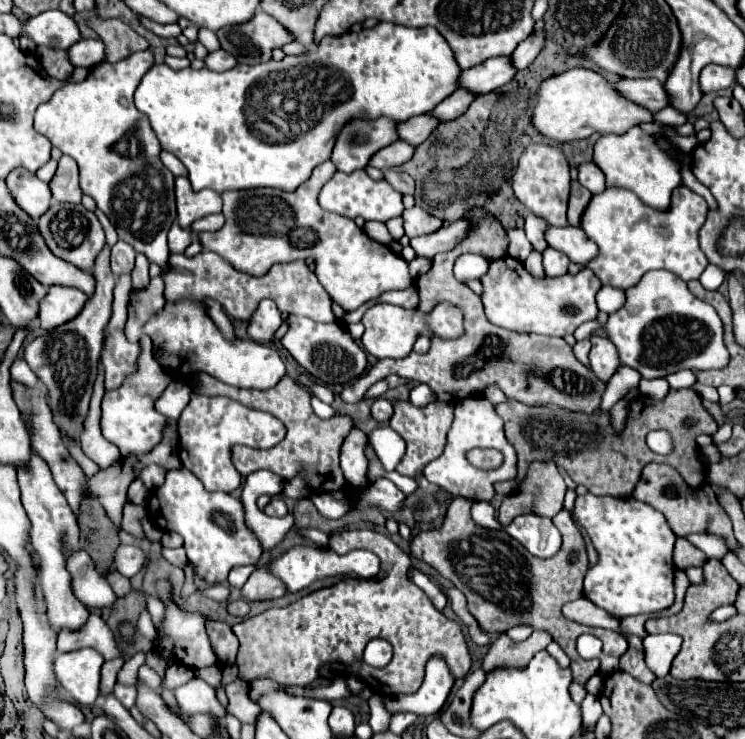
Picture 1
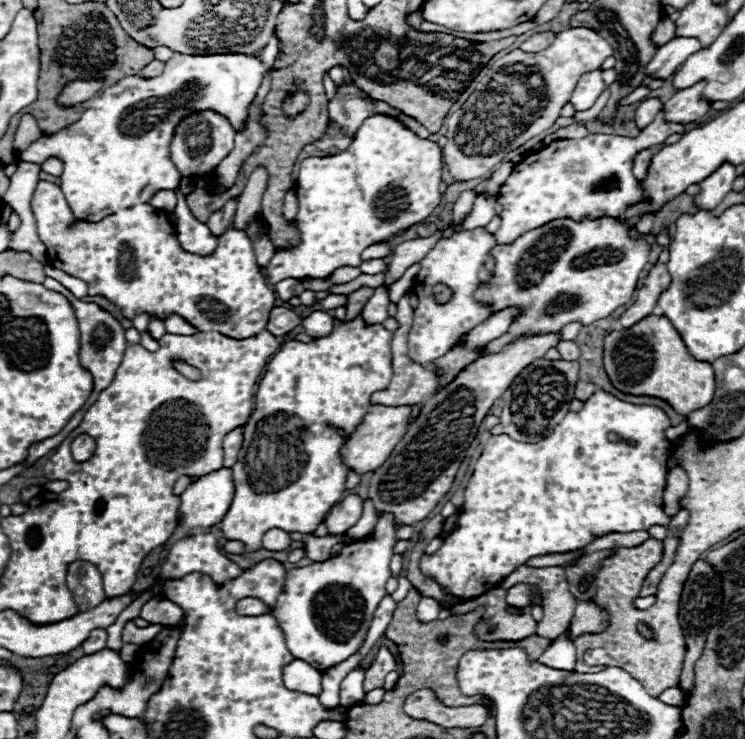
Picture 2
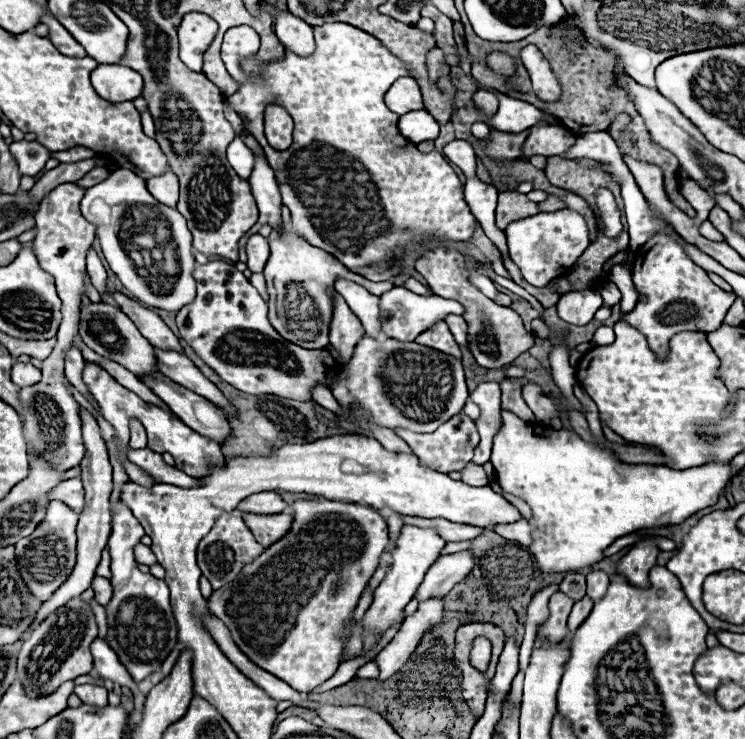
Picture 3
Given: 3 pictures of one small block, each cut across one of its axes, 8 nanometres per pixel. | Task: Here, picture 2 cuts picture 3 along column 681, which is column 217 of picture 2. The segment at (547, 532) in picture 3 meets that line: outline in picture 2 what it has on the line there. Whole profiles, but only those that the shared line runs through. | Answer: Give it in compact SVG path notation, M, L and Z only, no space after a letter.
M230 468L214 470L206 476L194 480L182 494L180 494L180 508L178 520L200 532L210 528L226 516L234 498L234 482Z

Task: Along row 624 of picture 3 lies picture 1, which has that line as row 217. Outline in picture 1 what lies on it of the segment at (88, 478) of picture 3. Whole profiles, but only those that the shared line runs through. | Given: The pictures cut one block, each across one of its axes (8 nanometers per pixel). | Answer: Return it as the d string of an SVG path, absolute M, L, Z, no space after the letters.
M14 168L6 176L6 186L14 202L34 220L40 218L40 214L44 214L44 210L48 210L52 204L52 192L48 190L48 184L38 180L36 174L28 172L26 168Z

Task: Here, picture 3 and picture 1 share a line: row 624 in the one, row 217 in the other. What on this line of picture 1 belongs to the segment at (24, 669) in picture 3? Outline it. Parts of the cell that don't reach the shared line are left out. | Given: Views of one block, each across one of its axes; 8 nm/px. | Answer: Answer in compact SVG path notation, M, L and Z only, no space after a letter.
M54 202L36 222L52 254L56 254L58 258L64 258L66 262L72 262L74 266L80 266L82 270L90 270L94 266L96 256L104 248L104 230L94 212L86 210L82 204Z

